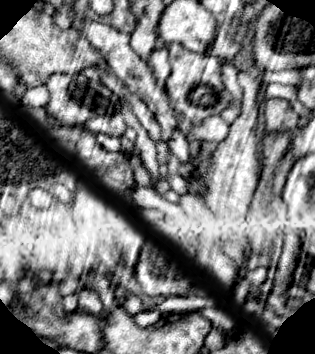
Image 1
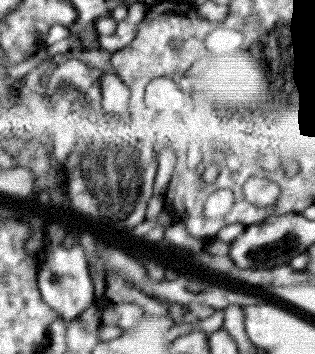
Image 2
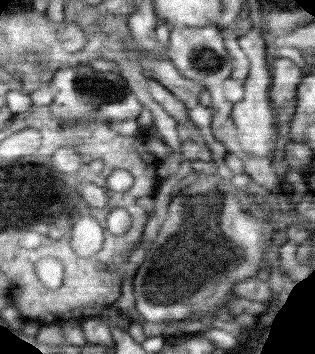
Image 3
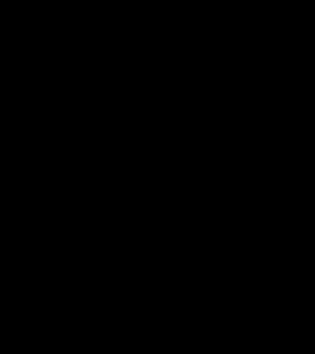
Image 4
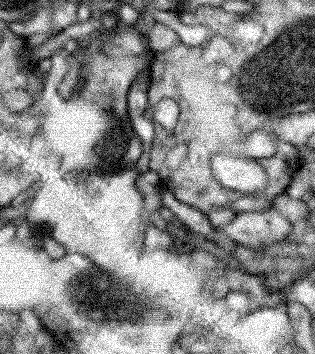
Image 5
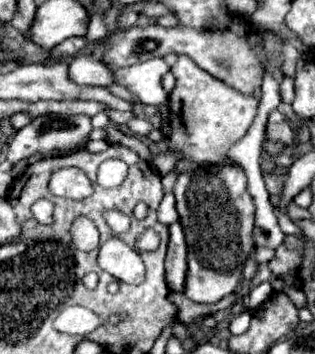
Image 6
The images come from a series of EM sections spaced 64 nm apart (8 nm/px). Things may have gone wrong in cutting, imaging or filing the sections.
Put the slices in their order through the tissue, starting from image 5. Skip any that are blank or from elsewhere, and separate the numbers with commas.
5, 6, 2, 1, 3

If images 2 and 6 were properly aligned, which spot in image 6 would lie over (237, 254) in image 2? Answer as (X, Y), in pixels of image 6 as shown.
(90, 129)

